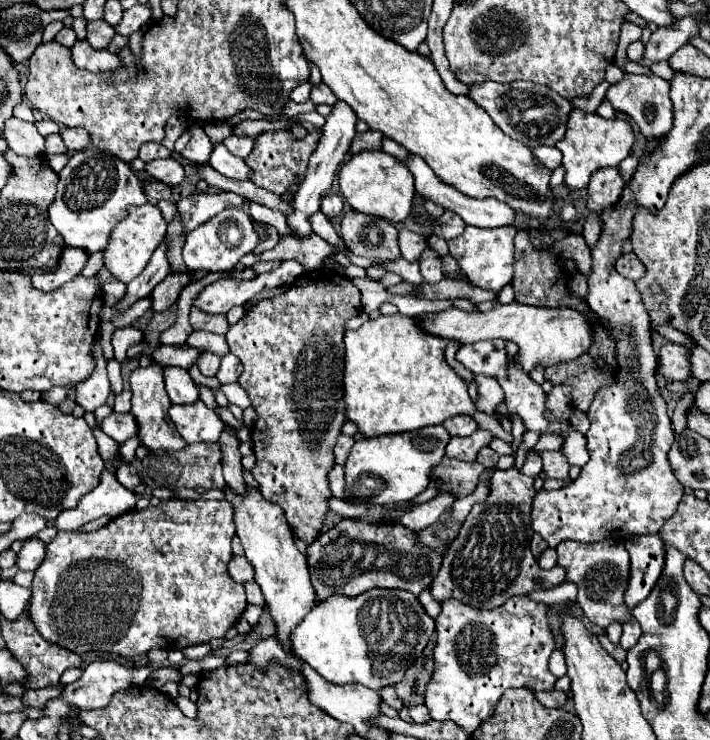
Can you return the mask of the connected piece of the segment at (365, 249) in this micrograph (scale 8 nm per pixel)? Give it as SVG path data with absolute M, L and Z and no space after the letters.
M348 212L342 218L340 236L344 246L356 256L378 260L398 260L402 256L396 226L378 216Z

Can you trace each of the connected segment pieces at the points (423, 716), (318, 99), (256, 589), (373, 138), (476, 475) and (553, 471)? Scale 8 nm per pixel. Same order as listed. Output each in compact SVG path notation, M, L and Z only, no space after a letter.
M424 704L408 706L408 716L410 716L412 722L428 722L428 720L432 720L430 714L428 714L428 708Z
M322 82L320 86L312 86L312 92L310 92L310 100L314 102L314 104L334 104L336 102L336 96L334 96L334 92Z
M248 582L248 584L244 584L244 588L246 588L246 598L248 598L248 602L262 606L264 598L262 598L262 594L260 594L260 586L256 586L256 582Z
M368 130L364 134L356 134L350 144L350 154L362 150L380 150L382 148L382 134L376 130Z
M444 458L440 466L432 470L432 478L440 478L444 482L442 492L450 490L456 494L456 498L462 498L476 488L476 484L480 482L480 474L484 470L486 468L478 462L460 462L460 460Z
M544 450L540 452L540 458L544 462L544 472L548 478L568 478L568 470L570 470L570 464L568 464L568 458L564 458L562 452L550 452L550 450Z

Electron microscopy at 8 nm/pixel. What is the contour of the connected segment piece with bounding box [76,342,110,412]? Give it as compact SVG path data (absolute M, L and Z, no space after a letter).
M96 342L96 370L90 378L76 386L76 404L80 404L86 412L94 412L98 406L106 404L110 396L110 384L106 378L106 360L102 356L100 344Z

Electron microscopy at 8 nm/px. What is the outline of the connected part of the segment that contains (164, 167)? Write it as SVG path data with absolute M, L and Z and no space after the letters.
M160 158L160 160L152 160L150 164L146 164L146 172L150 176L154 176L156 180L168 184L168 186L176 186L184 180L184 168L174 160L174 158Z

